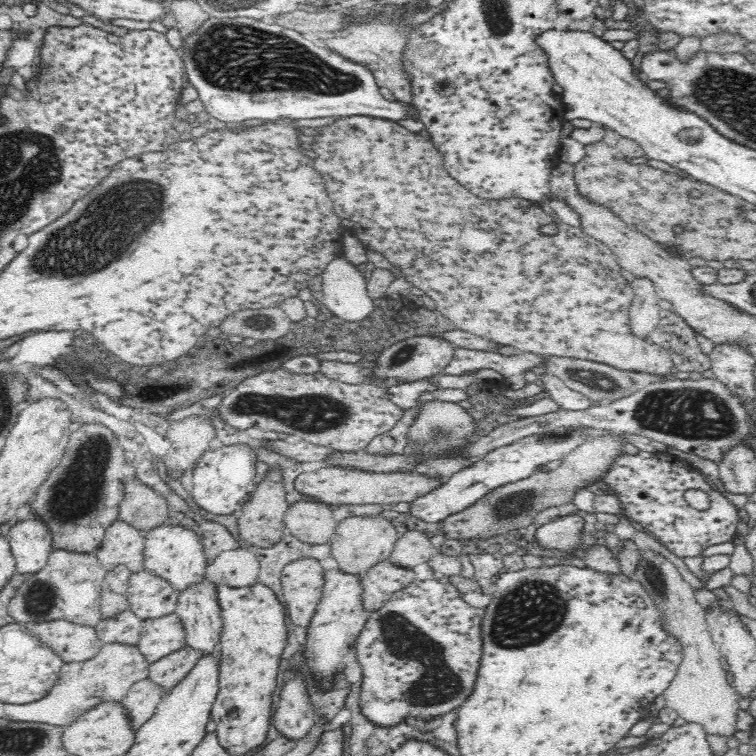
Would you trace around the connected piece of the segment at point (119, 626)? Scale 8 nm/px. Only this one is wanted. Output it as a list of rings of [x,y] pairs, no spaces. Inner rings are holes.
[[[125,610],[116,618],[106,618],[96,626],[98,636],[108,642],[124,642],[124,644],[136,644],[142,630],[142,619],[134,616],[131,610]]]

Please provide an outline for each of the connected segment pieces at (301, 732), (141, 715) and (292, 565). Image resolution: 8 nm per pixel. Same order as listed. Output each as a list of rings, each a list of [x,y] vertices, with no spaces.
[[[294,674],[280,690],[279,702],[272,716],[273,726],[280,735],[290,740],[304,738],[316,721],[314,706],[306,692],[307,682],[304,676]]]
[[[150,680],[136,682],[128,690],[128,696],[122,700],[122,704],[128,712],[130,726],[134,732],[152,718],[164,694],[164,688]]]
[[[302,557],[289,562],[281,572],[284,604],[290,618],[306,627],[322,596],[324,568],[318,559]]]

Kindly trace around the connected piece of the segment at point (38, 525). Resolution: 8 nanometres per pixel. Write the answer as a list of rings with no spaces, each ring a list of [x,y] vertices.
[[[38,518],[24,520],[24,522],[19,520],[14,525],[6,537],[11,546],[11,553],[15,558],[15,572],[24,576],[36,574],[38,570],[42,570],[46,566],[49,554],[54,550],[52,546],[52,534],[50,534],[50,530]]]

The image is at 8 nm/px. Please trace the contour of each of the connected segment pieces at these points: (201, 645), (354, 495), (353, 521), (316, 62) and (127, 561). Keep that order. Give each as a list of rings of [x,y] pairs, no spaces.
[[[207,578],[188,586],[179,592],[175,610],[185,628],[187,646],[202,654],[214,654],[222,630],[215,586]]]
[[[344,467],[320,468],[316,472],[301,473],[294,479],[294,486],[300,494],[306,494],[318,502],[334,508],[340,504],[384,504],[389,507],[398,502],[411,503],[428,494],[444,483],[442,478],[432,478],[410,471],[409,473],[374,473]]]
[[[381,514],[376,516],[354,515],[342,519],[336,526],[334,537],[331,544],[331,556],[338,563],[341,571],[346,574],[360,575],[378,562],[388,561],[400,535],[395,526]]]
[[[210,17],[195,30],[195,33],[184,37],[182,47],[180,56],[185,64],[187,82],[198,91],[199,99],[209,116],[214,116],[222,122],[266,122],[280,118],[312,120],[328,116],[366,116],[397,121],[408,120],[410,114],[418,115],[416,106],[399,100],[388,101],[382,97],[375,76],[368,67],[335,54],[320,43],[309,41],[293,29],[278,24],[266,24],[262,19]]]
[[[114,520],[93,554],[106,571],[124,565],[131,573],[140,572],[144,569],[144,541],[143,532],[123,520]]]

